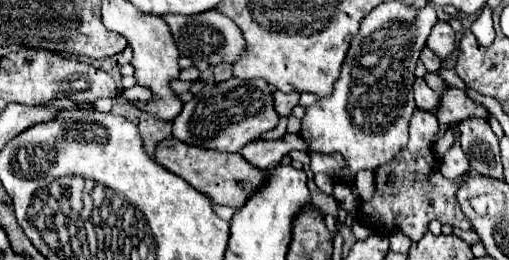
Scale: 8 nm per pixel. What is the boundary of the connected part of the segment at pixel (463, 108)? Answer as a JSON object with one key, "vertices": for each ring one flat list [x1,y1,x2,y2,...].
{"vertices":[[446,86,440,92,440,104,434,110,434,116,438,118,440,127,435,137,436,141,438,141,444,135,446,126,456,124,458,120,464,120,466,116,482,116,482,118,486,118,488,116,488,110,482,108,480,104,474,104,466,96,464,90,460,90,456,86]]}

